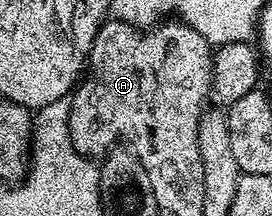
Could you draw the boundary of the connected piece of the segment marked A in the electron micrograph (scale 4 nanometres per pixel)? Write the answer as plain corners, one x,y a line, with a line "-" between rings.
115,18
105,19
104,23
100,25
100,29
96,31
92,49
88,51
86,75
79,81
78,87
70,96
72,109
68,112
66,123
68,126
68,137
72,140
74,150
85,158
96,158
92,156
100,158
119,141
116,140
119,136
129,136
132,139
132,144
130,143
131,151
135,153
136,159
140,161
141,167
144,168
148,175
148,180
156,180
156,188
160,188
160,192
164,192
164,188
176,188
176,200
184,200
184,192
188,192
188,200
192,200
192,192
200,192
200,179
204,177
202,174
202,158
198,150
198,126
200,125
201,116
206,111
204,103
209,103
210,100
213,51
213,45
208,43
208,39
205,36
198,34
198,30
194,30
179,18
168,18
151,28
143,30

